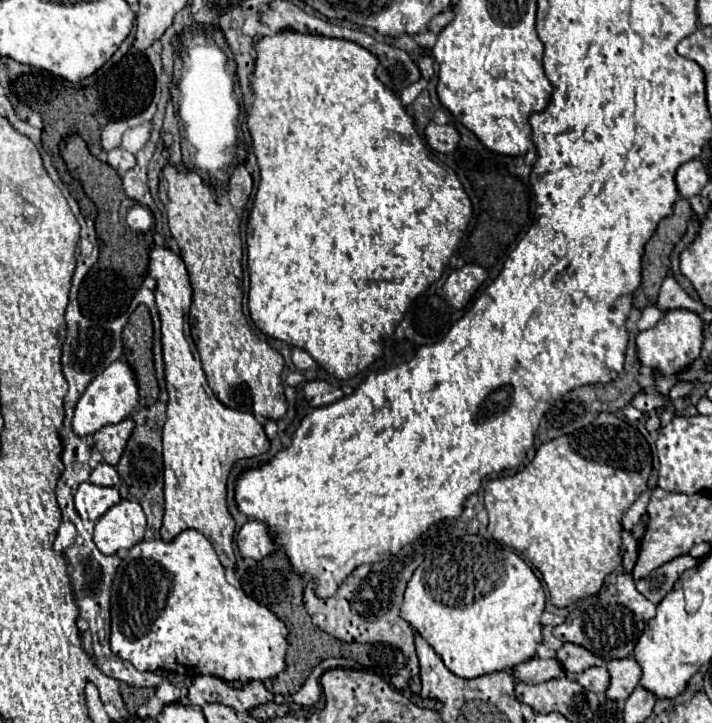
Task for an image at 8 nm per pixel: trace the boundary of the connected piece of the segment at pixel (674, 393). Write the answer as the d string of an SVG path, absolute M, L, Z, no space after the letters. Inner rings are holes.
M678 381L672 389L670 389L670 397L678 399L678 397L686 397L690 393L690 389L694 387L692 381Z

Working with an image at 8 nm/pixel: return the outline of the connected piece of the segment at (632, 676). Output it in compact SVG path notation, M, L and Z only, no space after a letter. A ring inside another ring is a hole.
M626 657L608 661L608 673L610 673L610 685L606 689L606 697L622 705L630 697L630 693L638 687L642 669L638 667L638 663L634 663L632 657Z

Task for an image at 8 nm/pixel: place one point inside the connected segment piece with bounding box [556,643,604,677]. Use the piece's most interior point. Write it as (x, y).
(574, 659)

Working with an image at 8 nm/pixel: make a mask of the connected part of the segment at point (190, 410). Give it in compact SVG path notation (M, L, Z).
M154 245L150 249L148 275L156 279L156 307L162 321L162 355L166 373L166 423L162 429L162 455L164 455L164 523L160 535L172 541L184 529L204 533L212 543L232 543L236 523L226 505L226 479L238 459L262 455L270 443L264 427L252 413L222 405L206 383L200 365L198 349L190 335L188 309L192 287L186 267L174 251Z

